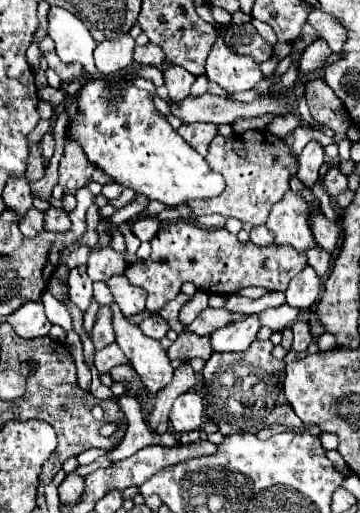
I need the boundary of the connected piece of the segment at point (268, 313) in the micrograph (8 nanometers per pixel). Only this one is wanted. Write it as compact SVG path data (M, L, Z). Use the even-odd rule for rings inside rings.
M283 304L279 308L269 308L269 310L265 310L265 312L257 314L257 316L259 316L263 326L271 328L273 332L281 332L281 330L289 328L299 318L299 310L295 310L289 304Z

